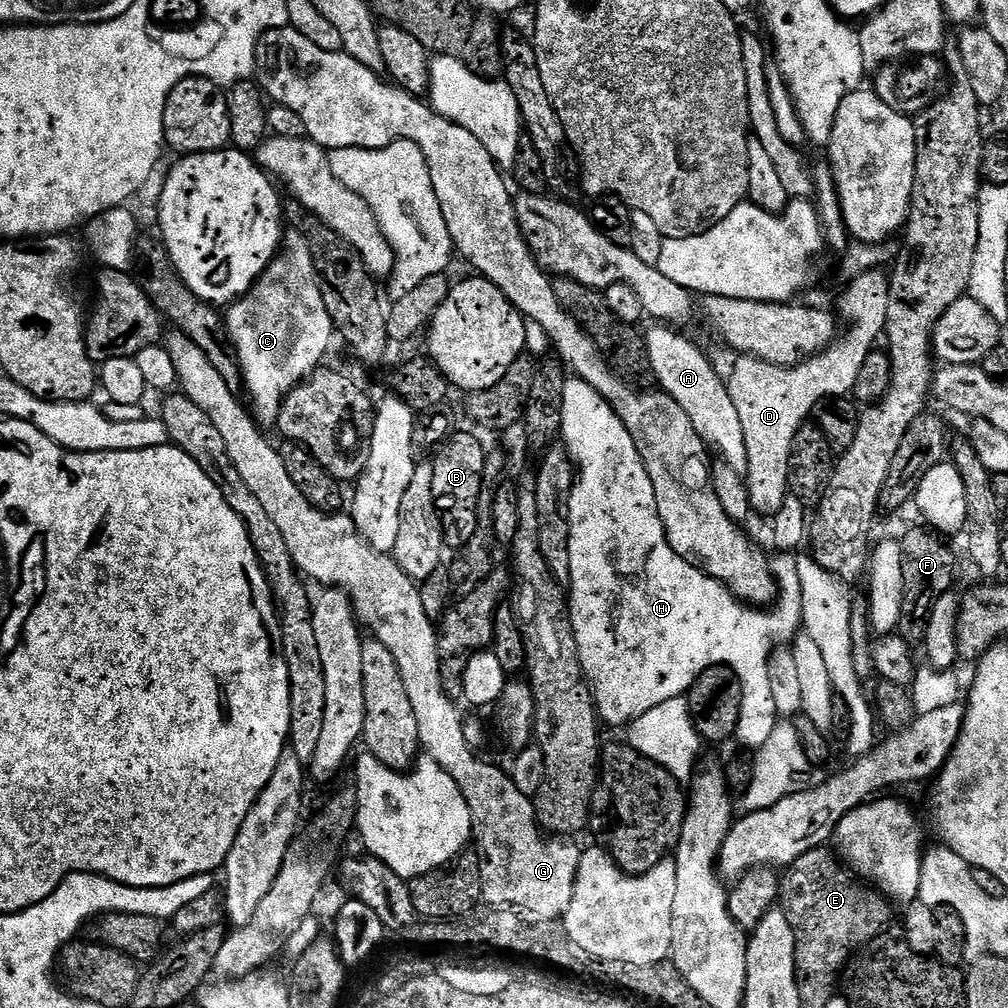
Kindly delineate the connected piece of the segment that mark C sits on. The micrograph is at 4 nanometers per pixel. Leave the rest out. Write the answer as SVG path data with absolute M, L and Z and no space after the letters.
M285 231L280 251L266 266L264 273L256 279L248 293L227 305L226 319L228 333L236 348L236 357L244 375L250 411L261 429L269 430L268 428L279 422L280 412L282 416L285 411L288 395L325 363L324 355L332 344L332 336L334 340L332 319L326 310L324 286L316 273L314 258L310 254L310 246L303 232Z

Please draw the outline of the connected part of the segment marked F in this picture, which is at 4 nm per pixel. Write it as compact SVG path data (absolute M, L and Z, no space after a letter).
M924 526L919 527L910 529L900 540L904 594L898 635L913 646L923 645L934 602L938 602L938 598L942 598L942 594L953 587L952 575L956 572L956 556L940 541L943 539L935 531Z

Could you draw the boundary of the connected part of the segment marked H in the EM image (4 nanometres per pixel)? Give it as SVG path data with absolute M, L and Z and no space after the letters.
M568 378L565 382L560 436L578 469L570 498L570 578L567 583L572 592L570 588L566 596L568 621L572 624L580 665L592 689L597 717L605 725L623 729L642 718L646 710L654 710L654 706L662 706L662 702L670 702L675 696L684 696L702 670L725 664L734 670L742 686L742 717L746 726L737 728L735 739L751 750L759 750L766 738L774 734L778 722L770 694L768 657L777 642L791 641L801 631L802 586L799 582L781 583L778 603L771 610L761 610L737 600L717 580L678 558L668 545L662 518L658 518L658 502L654 498L654 486L650 486L650 474L646 474L646 466L642 466L630 434L612 407L585 380Z

